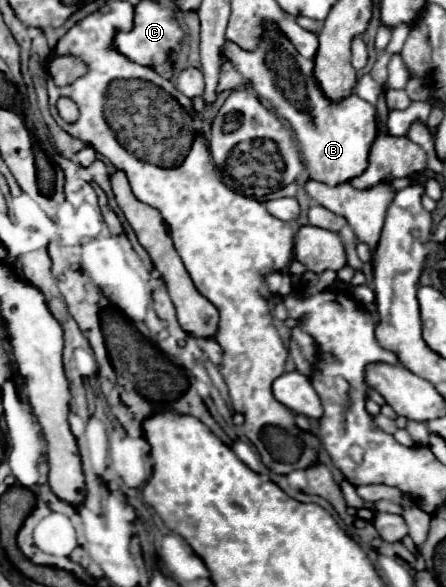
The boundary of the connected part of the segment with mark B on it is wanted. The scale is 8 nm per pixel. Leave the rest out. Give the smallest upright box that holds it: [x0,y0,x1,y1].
[224,24,378,186]

